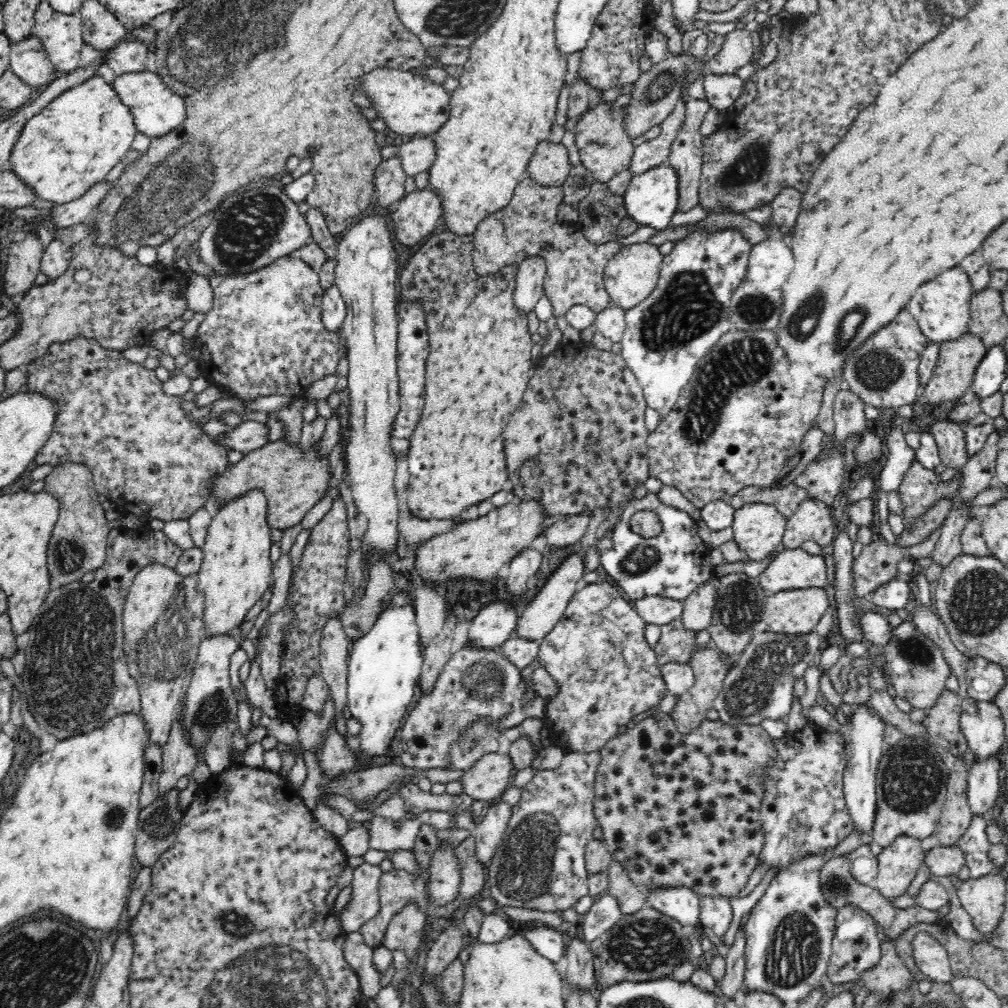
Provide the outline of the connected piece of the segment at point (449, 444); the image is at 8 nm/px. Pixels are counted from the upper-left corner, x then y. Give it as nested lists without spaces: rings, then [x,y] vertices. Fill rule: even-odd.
[[[445,229],[439,234],[430,234],[426,242],[414,253],[408,260],[408,263],[401,269],[400,274],[400,300],[402,301],[420,301],[426,313],[426,325],[428,325],[428,335],[430,335],[430,353],[426,362],[425,374],[425,392],[424,392],[424,412],[418,428],[412,432],[409,438],[410,450],[407,452],[407,472],[408,484],[406,486],[407,505],[410,514],[418,519],[430,520],[448,520],[459,517],[466,507],[473,504],[479,504],[483,500],[494,496],[501,491],[508,480],[508,469],[506,466],[506,455],[504,454],[504,437],[503,432],[510,415],[522,400],[523,392],[528,386],[530,374],[528,370],[532,368],[532,347],[533,342],[528,331],[528,317],[518,307],[514,305],[514,290],[516,288],[516,272],[518,265],[510,265],[501,268],[494,274],[480,276],[476,273],[473,265],[473,245],[471,235],[458,235]]]

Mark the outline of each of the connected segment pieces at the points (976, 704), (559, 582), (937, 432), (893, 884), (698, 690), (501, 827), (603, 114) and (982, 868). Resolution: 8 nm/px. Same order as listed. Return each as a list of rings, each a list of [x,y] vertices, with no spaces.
[[[966,697],[961,704],[961,731],[967,740],[968,758],[986,760],[988,756],[1002,754],[1005,751],[1005,722],[1001,710],[992,701],[976,701]]]
[[[584,551],[579,554],[575,552],[570,554],[568,558],[564,558],[556,568],[556,571],[546,580],[546,584],[540,588],[540,592],[526,605],[526,610],[519,617],[514,632],[520,639],[540,641],[563,618],[570,599],[572,599],[572,596],[576,594],[582,584],[583,574],[585,574],[583,554]]]
[[[948,419],[936,420],[929,432],[936,441],[941,464],[960,472],[969,459],[963,427]]]
[[[903,835],[883,847],[877,855],[878,874],[873,885],[884,898],[898,898],[908,892],[918,868],[925,862],[926,851],[922,849],[920,841]]]
[[[710,646],[704,648],[697,648],[691,659],[689,665],[692,667],[695,674],[694,685],[681,697],[678,698],[674,709],[670,713],[676,728],[682,734],[688,734],[695,728],[699,727],[699,724],[706,721],[706,711],[710,710],[714,706],[714,701],[721,695],[721,689],[723,688],[723,681],[728,674],[728,668],[720,660],[717,649]]]
[[[498,800],[488,808],[486,816],[474,826],[471,835],[474,837],[473,852],[480,864],[488,864],[500,846],[508,829],[512,807],[508,803]]]
[[[607,102],[598,104],[594,109],[582,115],[575,124],[576,145],[579,149],[581,163],[592,172],[595,182],[610,182],[616,174],[629,169],[635,152],[631,137],[624,125],[625,110],[614,110]]]
[[[973,815],[970,827],[956,842],[964,852],[966,865],[974,878],[1002,872],[1002,867],[994,865],[988,858],[988,852],[990,852],[990,846],[992,846],[990,839],[988,839],[988,826],[989,824],[986,824],[984,816]]]

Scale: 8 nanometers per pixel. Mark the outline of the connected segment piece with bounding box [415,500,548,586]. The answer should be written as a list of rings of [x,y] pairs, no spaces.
[[[537,500],[494,507],[485,516],[462,522],[450,532],[428,539],[417,549],[415,566],[423,581],[433,586],[451,579],[494,579],[502,566],[509,564],[524,549],[528,549],[532,540],[542,535],[547,519],[544,505]]]

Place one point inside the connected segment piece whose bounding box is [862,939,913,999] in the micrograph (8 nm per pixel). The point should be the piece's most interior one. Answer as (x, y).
(890, 974)

